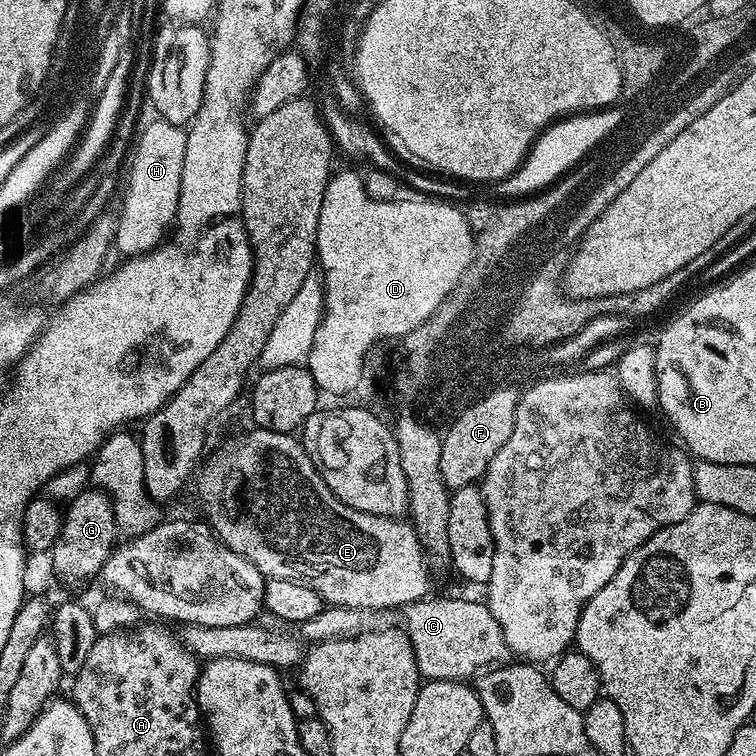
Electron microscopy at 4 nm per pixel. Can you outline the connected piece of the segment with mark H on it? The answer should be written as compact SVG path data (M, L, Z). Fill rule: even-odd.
M152 118L146 124L139 129L130 152L130 167L122 188L122 203L117 217L115 244L124 258L153 252L160 247L175 225L178 194L182 190L187 131L181 125L159 118Z

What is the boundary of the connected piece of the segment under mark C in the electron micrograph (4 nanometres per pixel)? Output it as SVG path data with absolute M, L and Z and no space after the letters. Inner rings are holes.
M425 598L415 600L403 609L404 633L410 638L416 665L421 677L429 680L459 680L468 682L477 674L499 665L509 659L510 653L506 646L506 638L502 638L502 630L498 622L494 622L494 614L490 614L487 603L476 600L432 600Z

